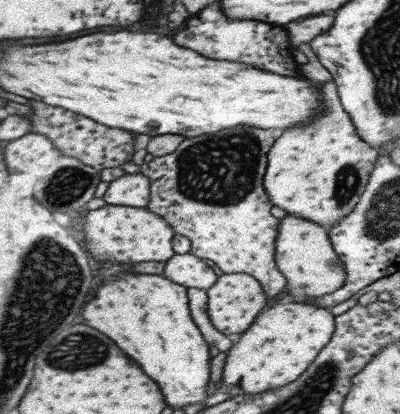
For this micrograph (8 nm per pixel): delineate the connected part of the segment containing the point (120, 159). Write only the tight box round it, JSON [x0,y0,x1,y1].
[31,103,135,172]

